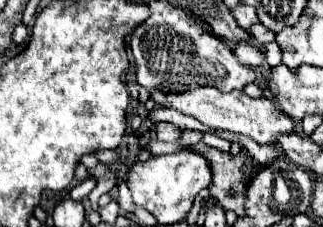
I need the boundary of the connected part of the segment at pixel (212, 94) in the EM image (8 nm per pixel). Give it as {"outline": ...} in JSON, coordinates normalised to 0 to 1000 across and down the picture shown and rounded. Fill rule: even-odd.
{"outline":[[[613,379],[613,388],[588,388],[576,405],[477,396],[464,414],[464,441],[477,441],[483,467],[539,476],[539,485],[551,485],[563,502],[582,502],[582,511],[607,520],[613,537],[625,537],[644,564],[712,573],[712,581],[731,581],[731,590],[774,599],[799,634],[830,634],[830,626],[848,626],[861,590],[910,581],[910,537],[885,502],[873,502],[873,485],[842,441],[830,441],[830,432],[774,432],[743,396],[687,405],[687,396],[663,388],[663,379]]]}

